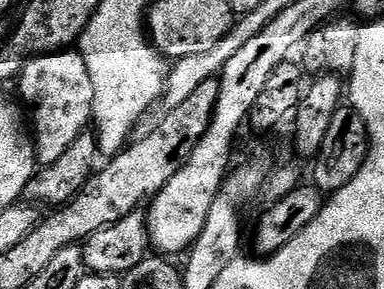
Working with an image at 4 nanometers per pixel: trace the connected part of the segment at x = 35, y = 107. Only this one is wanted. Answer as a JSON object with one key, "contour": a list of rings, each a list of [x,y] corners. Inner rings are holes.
{"contour":[[[65,49],[32,56],[22,69],[18,86],[18,99],[30,120],[34,136],[37,164],[49,167],[54,165],[54,161],[62,161],[62,153],[66,153],[66,149],[70,149],[70,145],[74,145],[93,122],[93,82],[79,50]]]}

